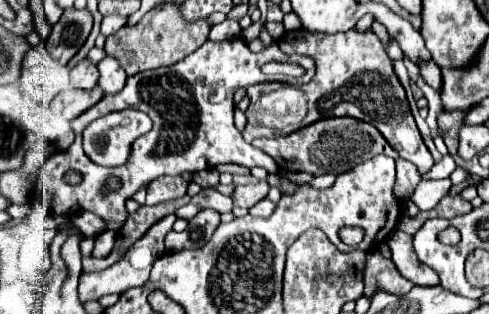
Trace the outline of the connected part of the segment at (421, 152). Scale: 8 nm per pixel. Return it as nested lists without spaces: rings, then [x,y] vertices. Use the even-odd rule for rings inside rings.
[[[295,30],[283,34],[279,40],[279,46],[283,52],[299,52],[313,56],[317,60],[317,74],[307,86],[301,86],[299,92],[305,96],[303,106],[307,102],[307,108],[303,114],[271,114],[271,110],[279,108],[279,102],[269,106],[267,96],[273,90],[283,88],[281,84],[255,84],[247,88],[247,96],[251,100],[247,108],[247,126],[243,130],[243,138],[247,142],[253,142],[255,138],[277,138],[287,136],[299,128],[305,128],[321,118],[331,116],[351,116],[357,120],[363,120],[371,126],[375,126],[383,138],[399,152],[401,158],[413,162],[419,168],[419,174],[425,174],[433,166],[433,156],[427,150],[417,124],[413,120],[413,114],[409,110],[409,102],[405,96],[405,90],[395,76],[393,60],[387,56],[379,36],[373,30],[349,30],[343,34],[307,34],[307,30]],[[283,116],[283,120],[275,120]]]

